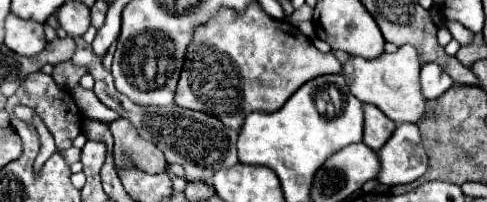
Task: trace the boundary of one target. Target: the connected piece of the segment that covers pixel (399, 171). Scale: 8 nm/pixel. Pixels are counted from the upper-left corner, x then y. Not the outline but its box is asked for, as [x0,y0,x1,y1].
[378,124,428,186]

